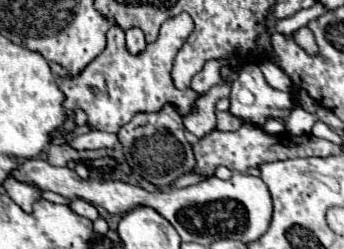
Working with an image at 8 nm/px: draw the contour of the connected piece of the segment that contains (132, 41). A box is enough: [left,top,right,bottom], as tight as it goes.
[125,28,147,54]

